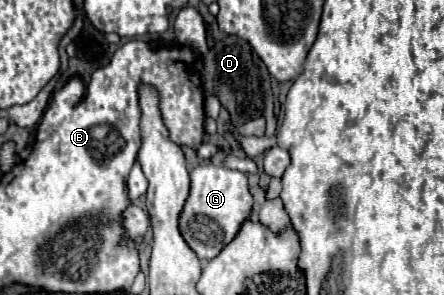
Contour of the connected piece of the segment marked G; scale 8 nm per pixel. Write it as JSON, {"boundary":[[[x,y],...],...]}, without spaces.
{"boundary":[[[202,162],[190,172],[190,182],[190,196],[180,216],[180,232],[200,260],[212,260],[234,240],[240,226],[252,214],[254,200],[248,190],[248,176],[238,170]]]}

